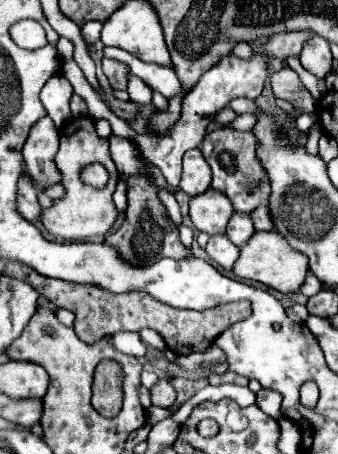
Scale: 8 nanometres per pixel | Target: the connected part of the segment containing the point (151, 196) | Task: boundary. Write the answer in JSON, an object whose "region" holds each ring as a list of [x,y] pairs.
{"region":[[[133,174],[127,180],[127,204],[129,206],[127,206],[125,222],[115,234],[111,234],[105,240],[107,244],[115,246],[125,260],[129,260],[131,264],[137,264],[137,266],[145,266],[145,264],[157,262],[161,258],[181,260],[181,258],[191,256],[191,252],[187,248],[183,248],[183,244],[179,242],[177,226],[167,216],[167,210],[161,204],[157,190],[159,188],[153,184],[149,174]]]}

